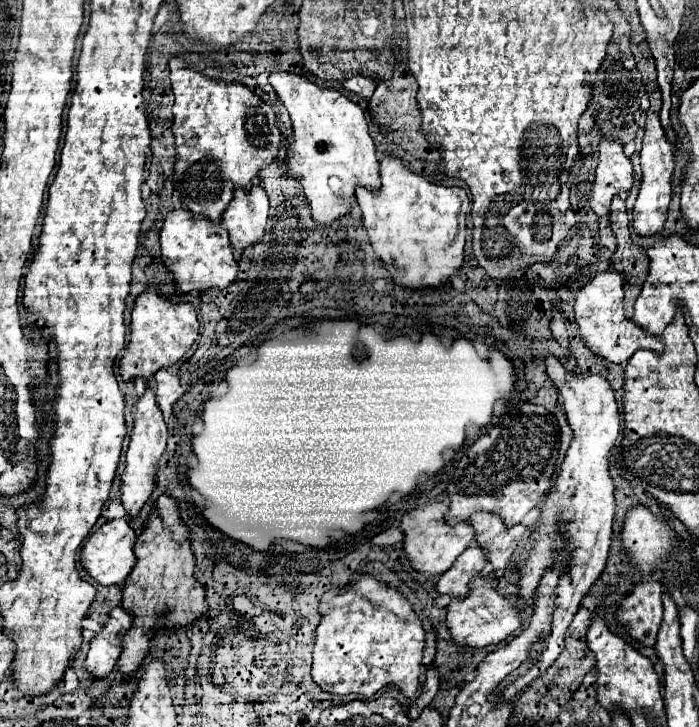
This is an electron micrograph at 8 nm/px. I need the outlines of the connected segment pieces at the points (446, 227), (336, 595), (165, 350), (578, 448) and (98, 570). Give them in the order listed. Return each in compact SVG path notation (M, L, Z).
M384 153L380 159L380 189L368 191L358 187L356 199L362 209L362 221L368 231L376 255L390 267L390 275L402 287L438 287L450 281L450 275L462 267L464 241L466 241L466 213L470 209L468 193L460 187L442 187L430 183L424 175L416 173L404 159Z
M362 575L356 583L330 589L324 599L322 621L316 627L316 643L314 643L314 663L312 663L312 679L330 693L348 695L356 693L366 699L376 695L388 683L398 685L400 691L412 699L418 691L418 677L422 667L422 655L426 647L426 631L422 621L412 609L412 603L406 595L398 593L396 587L380 583L374 575Z
M148 287L142 295L138 295L132 309L130 327L130 345L120 359L120 373L124 381L134 377L150 377L158 369L174 365L180 357L184 357L198 337L198 319L194 307L190 303L172 303L160 295L156 287Z
M554 355L546 357L546 369L550 379L556 383L560 395L562 395L562 407L566 411L568 423L574 429L572 445L566 453L566 459L562 463L560 475L554 481L554 487L548 491L548 499L542 509L542 517L536 525L536 529L542 533L536 545L532 545L530 559L522 567L520 573L520 595L524 599L532 599L536 595L538 581L546 567L550 567L556 551L560 549L560 537L554 529L554 517L562 517L566 521L566 539L570 547L574 549L570 571L566 571L564 577L560 577L556 587L556 611L552 621L552 635L544 639L544 649L538 651L538 657L534 661L526 661L518 667L518 671L510 673L506 681L500 685L500 695L510 701L514 695L518 695L524 687L528 687L536 677L540 677L562 653L564 649L564 635L568 625L572 623L576 611L580 609L582 597L590 591L590 587L600 577L608 549L612 543L612 525L614 525L614 481L610 477L610 451L620 435L620 415L614 399L614 389L600 373L578 373L568 371L562 361L558 361Z
M112 519L106 525L102 525L82 547L80 553L80 563L82 567L94 577L100 585L120 585L130 571L134 569L134 543L136 543L136 533L128 525L126 519Z

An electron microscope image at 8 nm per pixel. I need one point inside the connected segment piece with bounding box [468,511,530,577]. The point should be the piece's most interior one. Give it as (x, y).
(499, 541)

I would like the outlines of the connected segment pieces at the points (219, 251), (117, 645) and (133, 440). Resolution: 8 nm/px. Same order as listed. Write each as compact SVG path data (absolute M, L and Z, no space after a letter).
M186 207L174 209L166 215L160 231L162 261L174 273L178 293L206 291L206 289L226 289L238 273L238 261L234 259L234 249L230 247L226 229L222 223L210 223L210 219L198 219L190 215Z
M124 607L110 611L106 625L90 641L90 651L84 661L86 671L90 671L94 677L106 677L116 667L122 653L122 637L130 629L132 619L134 617Z
M146 387L146 393L136 401L136 415L134 415L134 429L130 435L130 445L126 451L126 469L122 473L122 505L128 511L128 515L138 515L142 505L148 501L154 479L156 479L156 465L160 455L166 449L166 423L162 417L162 411L156 403L154 387Z

